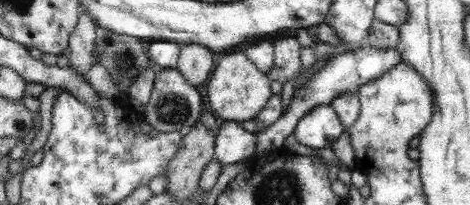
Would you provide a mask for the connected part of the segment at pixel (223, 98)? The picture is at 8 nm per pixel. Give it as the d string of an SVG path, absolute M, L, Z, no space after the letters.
M241 51L225 53L217 61L217 65L209 74L207 81L207 109L213 113L220 122L242 122L253 119L264 109L272 93L269 90L268 76L261 72L255 64Z

